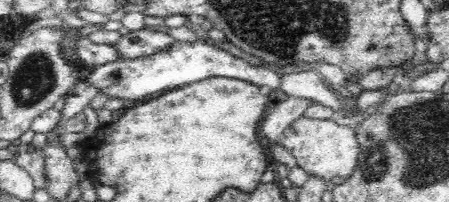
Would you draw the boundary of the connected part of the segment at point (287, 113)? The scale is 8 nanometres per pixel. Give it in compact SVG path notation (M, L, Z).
M288 97L285 101L277 102L275 111L269 113L261 121L261 133L267 137L269 142L277 142L278 137L283 135L297 119L300 119L305 113L307 107L311 107L314 102L309 100Z

